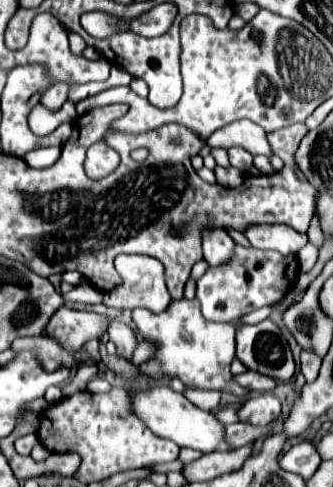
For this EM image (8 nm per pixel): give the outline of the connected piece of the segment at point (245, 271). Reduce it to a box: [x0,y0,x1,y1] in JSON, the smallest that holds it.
[196,244,298,322]

